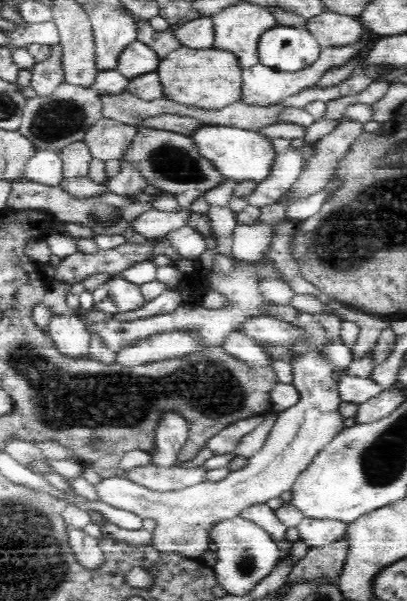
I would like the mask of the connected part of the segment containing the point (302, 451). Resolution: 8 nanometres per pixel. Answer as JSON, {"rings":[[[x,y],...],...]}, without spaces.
{"rings":[[[311,339],[293,343],[292,362],[294,381],[292,386],[299,391],[299,402],[279,412],[261,449],[247,460],[247,466],[230,474],[220,482],[201,482],[187,489],[155,491],[144,488],[123,475],[102,479],[95,484],[99,500],[138,514],[157,522],[157,538],[150,546],[159,552],[180,553],[187,558],[200,558],[211,547],[208,532],[223,519],[239,516],[242,510],[263,504],[281,496],[298,481],[299,474],[311,464],[314,456],[329,444],[330,440],[348,423],[339,413],[341,404],[337,391],[339,378],[347,376],[347,368],[337,369],[321,357]]]}

